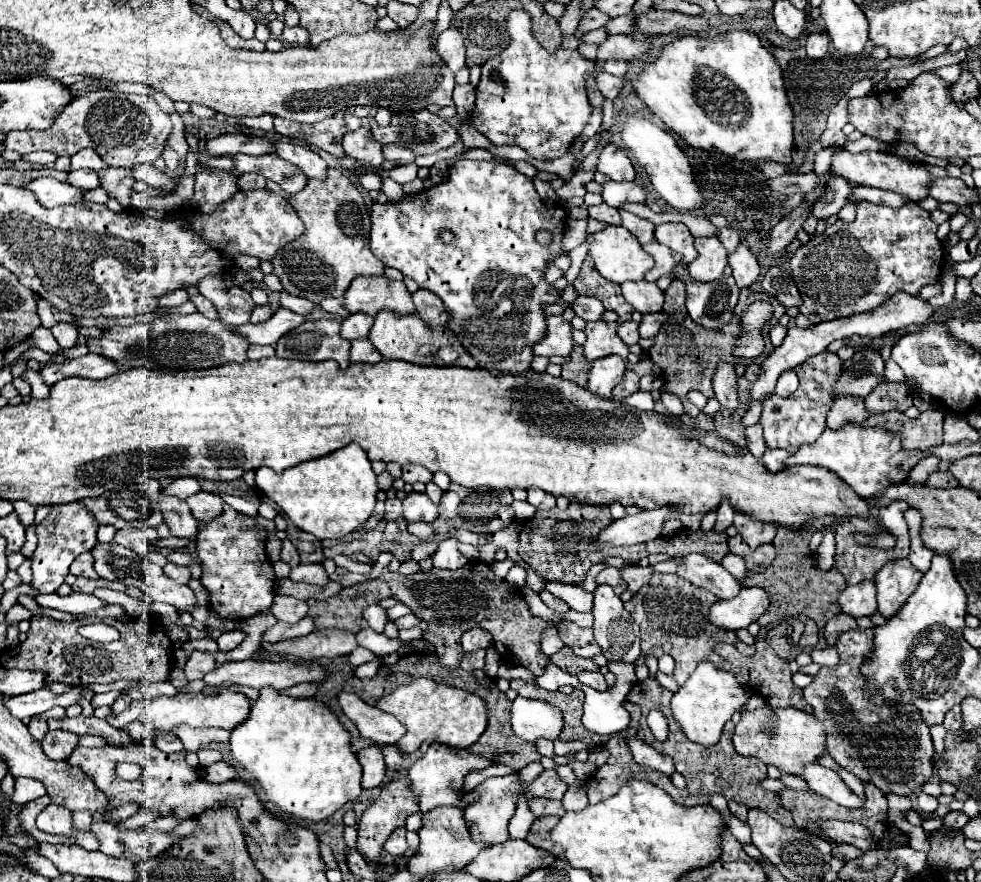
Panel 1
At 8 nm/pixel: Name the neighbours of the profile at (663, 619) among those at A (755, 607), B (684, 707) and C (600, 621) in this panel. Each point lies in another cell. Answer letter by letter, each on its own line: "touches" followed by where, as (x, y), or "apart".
A: touches (716, 624)
B: touches (715, 666)
C: touches (639, 630)

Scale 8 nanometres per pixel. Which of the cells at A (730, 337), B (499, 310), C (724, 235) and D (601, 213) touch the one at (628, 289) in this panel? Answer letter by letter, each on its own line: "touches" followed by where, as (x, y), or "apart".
A: touches (663, 301)
B: apart
C: apart
D: apart

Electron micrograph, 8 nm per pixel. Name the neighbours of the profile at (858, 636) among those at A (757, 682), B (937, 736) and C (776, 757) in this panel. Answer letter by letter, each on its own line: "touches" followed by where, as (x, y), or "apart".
A: touches (805, 701)
B: touches (931, 739)
C: touches (823, 728)

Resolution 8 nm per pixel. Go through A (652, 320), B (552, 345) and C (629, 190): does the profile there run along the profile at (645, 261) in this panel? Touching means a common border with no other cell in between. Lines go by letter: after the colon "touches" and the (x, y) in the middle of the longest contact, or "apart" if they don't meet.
A: apart
B: apart
C: apart

